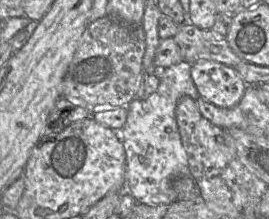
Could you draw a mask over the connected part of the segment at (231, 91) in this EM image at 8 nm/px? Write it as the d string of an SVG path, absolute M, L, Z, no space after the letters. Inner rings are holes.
M211 60L192 64L191 77L200 96L220 108L236 106L247 85L234 67Z

